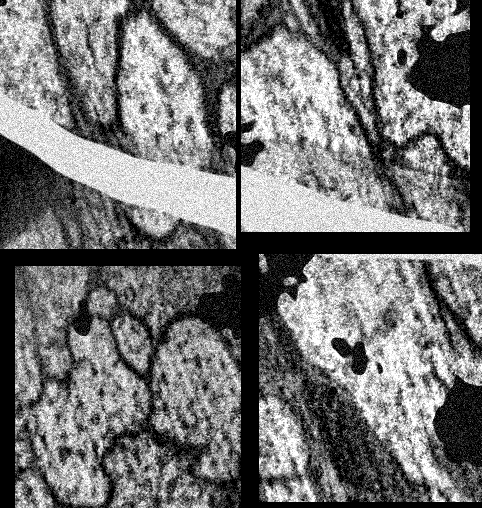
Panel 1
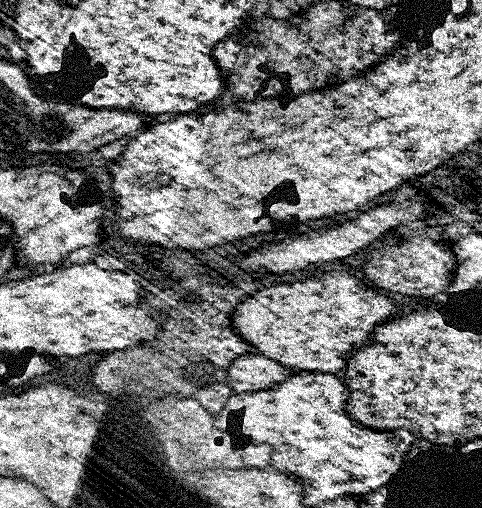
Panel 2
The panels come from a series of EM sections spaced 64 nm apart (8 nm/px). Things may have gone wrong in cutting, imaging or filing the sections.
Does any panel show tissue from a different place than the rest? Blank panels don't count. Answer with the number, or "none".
none

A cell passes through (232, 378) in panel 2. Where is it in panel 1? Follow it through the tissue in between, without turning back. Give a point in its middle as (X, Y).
(133, 342)

